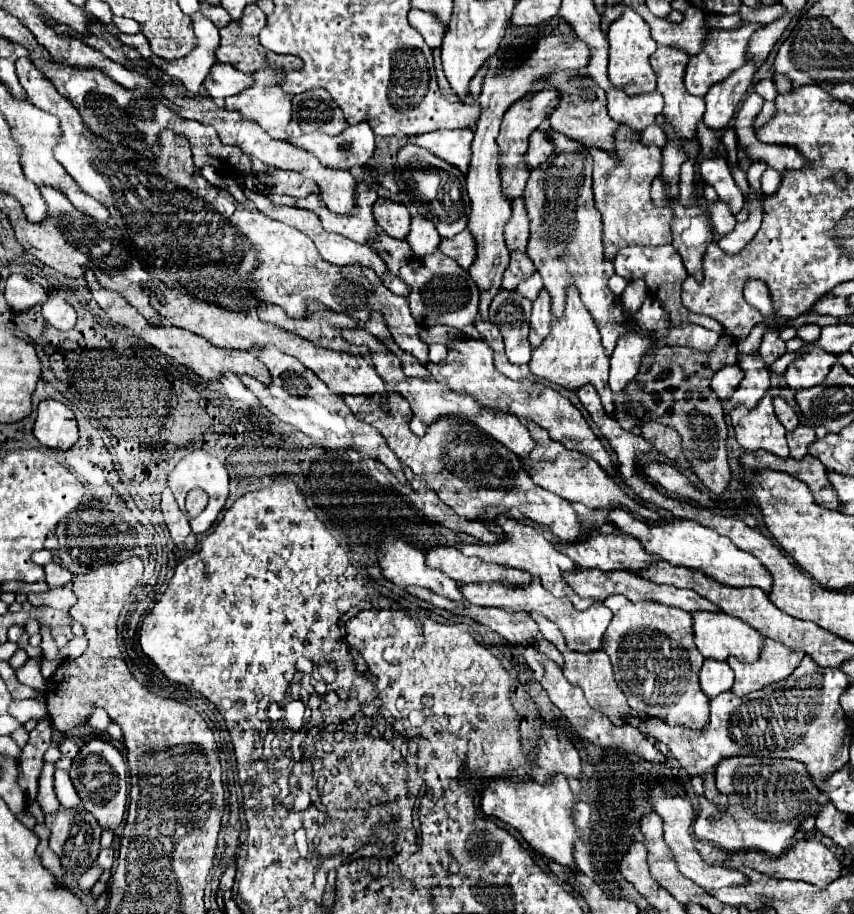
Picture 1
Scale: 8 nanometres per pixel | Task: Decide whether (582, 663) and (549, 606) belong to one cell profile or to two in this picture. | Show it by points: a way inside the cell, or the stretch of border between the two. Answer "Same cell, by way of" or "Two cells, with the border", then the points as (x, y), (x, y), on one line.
Two cells, with the border (532, 614), (541, 614), (544, 618), (554, 622), (561, 630), (566, 646), (570, 650), (589, 654), (602, 649)

